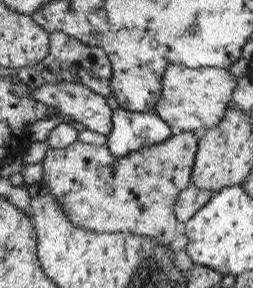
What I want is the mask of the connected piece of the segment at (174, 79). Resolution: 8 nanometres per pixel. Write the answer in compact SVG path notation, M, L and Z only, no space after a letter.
M180 64L169 65L161 75L160 97L154 106L153 113L163 119L176 134L180 132L201 133L211 129L221 120L227 104L231 101L235 79L222 68L190 69Z

